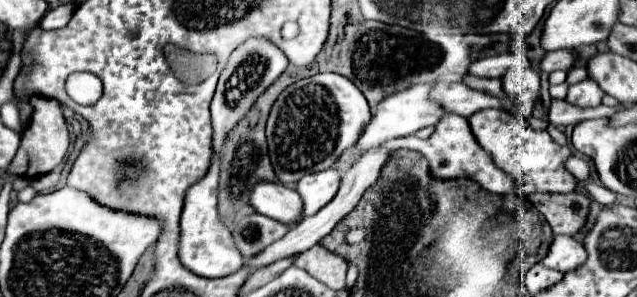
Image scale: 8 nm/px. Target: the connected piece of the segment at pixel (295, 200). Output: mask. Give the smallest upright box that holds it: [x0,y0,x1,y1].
[251,182,303,224]

